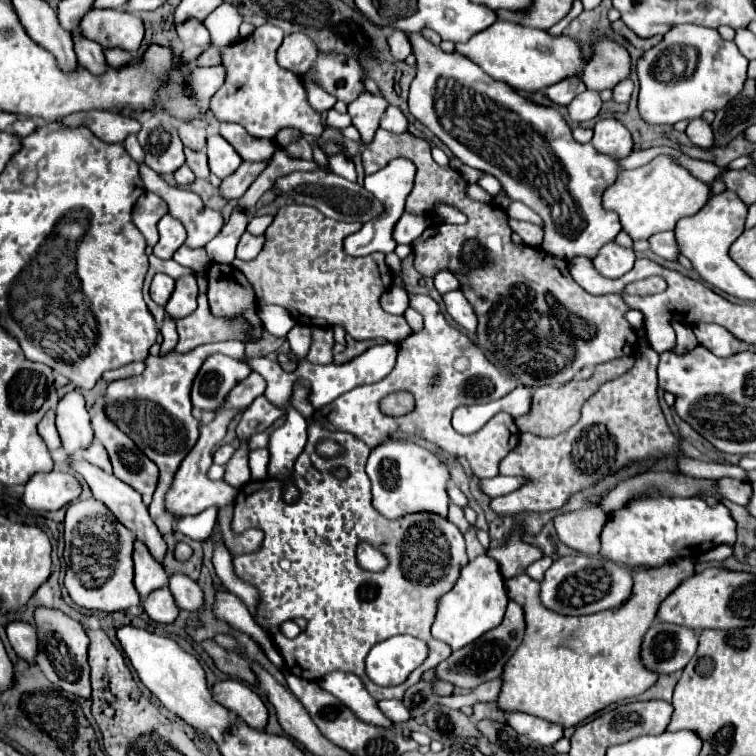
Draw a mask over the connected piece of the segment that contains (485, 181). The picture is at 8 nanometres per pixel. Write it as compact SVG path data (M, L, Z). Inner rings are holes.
M486 173L482 175L477 184L481 186L484 190L486 190L486 192L488 192L491 196L498 195L502 190L501 184L498 179Z

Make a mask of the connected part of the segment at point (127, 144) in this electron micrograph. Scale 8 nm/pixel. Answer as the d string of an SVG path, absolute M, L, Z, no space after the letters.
M134 134L124 140L124 148L126 148L126 152L128 152L136 162L144 162L144 150L140 148L138 138L136 138Z

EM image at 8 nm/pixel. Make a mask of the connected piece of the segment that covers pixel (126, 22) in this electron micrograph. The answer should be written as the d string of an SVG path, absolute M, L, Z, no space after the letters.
M90 10L78 30L102 48L122 48L128 52L136 52L144 36L142 20L122 10Z

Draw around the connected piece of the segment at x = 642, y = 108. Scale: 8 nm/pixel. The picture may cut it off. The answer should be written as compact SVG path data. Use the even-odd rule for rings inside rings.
M682 24L676 28L670 28L670 32L664 34L662 42L644 52L636 62L636 74L640 82L640 94L638 94L638 112L648 124L676 124L680 120L696 120L706 110L718 112L722 110L732 98L736 98L746 82L746 68L748 60L740 54L734 42L726 42L718 30L694 26L694 24Z

